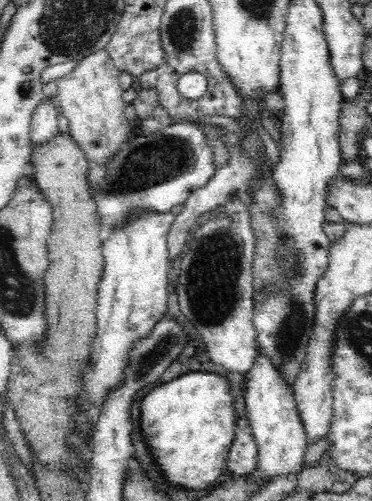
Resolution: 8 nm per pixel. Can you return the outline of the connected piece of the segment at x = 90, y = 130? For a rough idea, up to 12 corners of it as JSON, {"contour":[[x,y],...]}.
{"contour":[[101,49],[55,79],[91,163],[128,142],[120,70]]}

